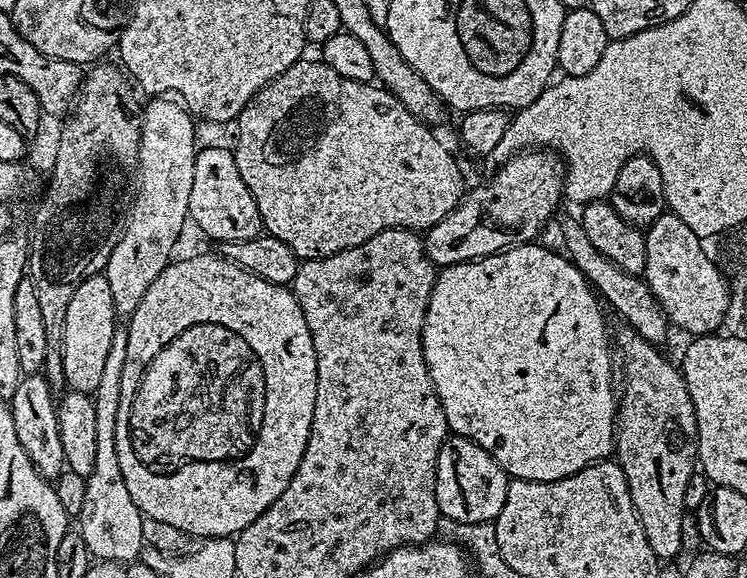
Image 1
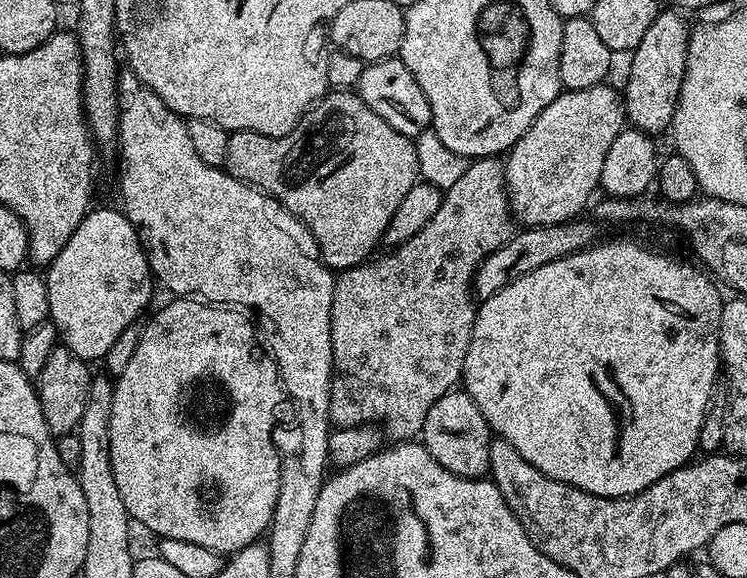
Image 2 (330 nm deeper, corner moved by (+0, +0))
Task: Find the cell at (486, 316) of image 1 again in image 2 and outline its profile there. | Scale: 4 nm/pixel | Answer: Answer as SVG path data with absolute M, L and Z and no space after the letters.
M636 240L600 243L558 258L558 262L546 262L546 266L538 266L538 270L530 270L530 274L522 274L522 278L502 286L502 290L482 301L476 310L474 330L466 350L462 388L470 394L470 398L474 398L478 410L482 410L482 418L486 418L493 433L499 439L510 442L510 446L514 446L514 450L518 450L518 454L522 454L530 466L542 470L542 474L595 496L633 496L666 474L683 468L697 455L702 422L708 412L710 398L714 395L715 388L712 387L716 384L716 375L719 377L722 372L720 323L725 297L720 296L719 290L712 285L713 277L695 263L683 264Z

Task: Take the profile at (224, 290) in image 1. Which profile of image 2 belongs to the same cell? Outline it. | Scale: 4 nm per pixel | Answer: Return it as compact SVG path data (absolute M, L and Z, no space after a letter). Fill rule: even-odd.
M172 298L161 312L152 316L148 325L140 328L138 350L134 350L134 358L115 377L112 393L114 402L110 410L110 466L114 470L114 482L118 482L118 494L122 494L122 502L126 502L126 510L133 521L136 520L144 528L149 528L156 538L169 540L178 538L182 542L194 542L198 546L206 546L206 550L214 550L221 554L231 554L242 550L247 544L255 544L267 533L274 514L274 502L278 502L278 482L280 481L280 456L272 441L272 430L277 427L276 407L282 401L282 385L276 369L276 361L256 341L256 332L247 320L243 311L232 306L217 306L199 298ZM214 374L224 380L231 389L235 405L231 419L223 427L221 433L200 436L200 432L192 432L184 420L180 420L180 384L192 384L196 376Z

